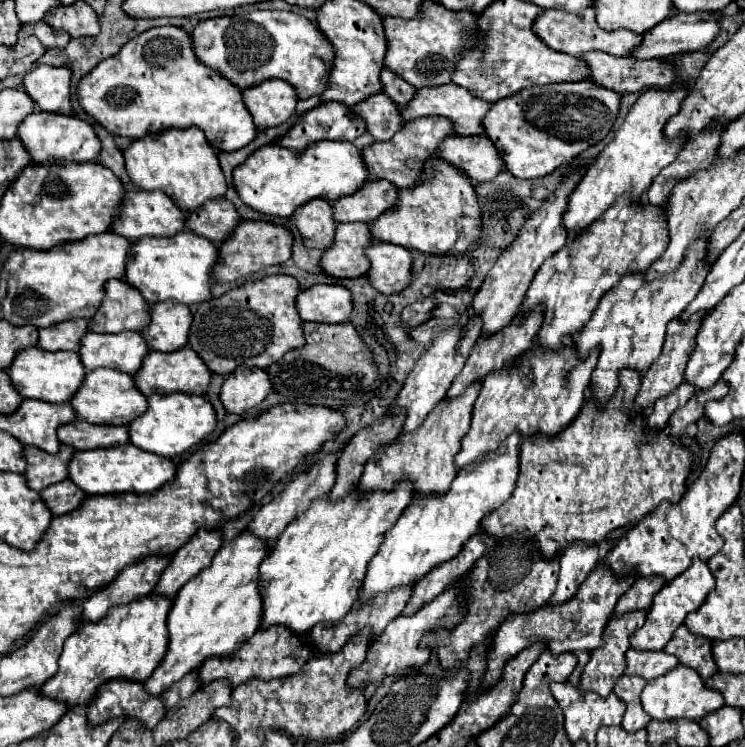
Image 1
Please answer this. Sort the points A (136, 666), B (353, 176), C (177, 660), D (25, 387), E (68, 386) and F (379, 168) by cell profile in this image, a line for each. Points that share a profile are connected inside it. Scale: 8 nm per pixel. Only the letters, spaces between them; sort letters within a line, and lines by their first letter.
A
B
C
D E
F

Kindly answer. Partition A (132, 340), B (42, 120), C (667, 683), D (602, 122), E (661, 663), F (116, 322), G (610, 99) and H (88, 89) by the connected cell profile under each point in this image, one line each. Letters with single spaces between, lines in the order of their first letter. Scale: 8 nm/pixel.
A
B
C
D G
E
F
H

